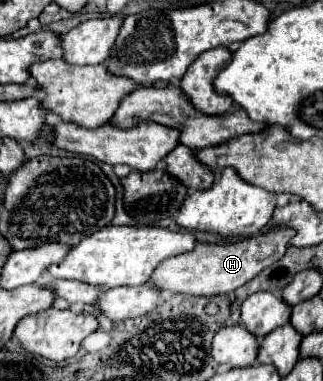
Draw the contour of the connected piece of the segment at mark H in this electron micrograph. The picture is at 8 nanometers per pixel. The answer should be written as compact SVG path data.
M279 228L265 234L243 238L239 242L227 242L227 244L199 242L191 254L181 254L163 260L157 266L155 274L151 276L151 284L159 286L161 290L173 290L187 296L215 296L231 292L249 282L251 278L255 278L261 270L265 270L279 258L283 258L289 240L293 236L295 236L293 228Z

